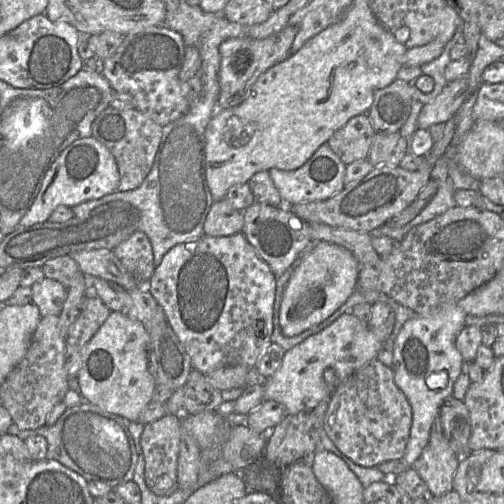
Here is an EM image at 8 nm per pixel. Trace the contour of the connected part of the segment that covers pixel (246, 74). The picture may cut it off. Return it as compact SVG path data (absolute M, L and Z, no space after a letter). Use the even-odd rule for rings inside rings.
M287 26L264 39L238 37L222 42L219 46L220 69L217 110L225 110L239 105L261 74L273 65L284 61L290 55L290 48L297 32L297 27Z

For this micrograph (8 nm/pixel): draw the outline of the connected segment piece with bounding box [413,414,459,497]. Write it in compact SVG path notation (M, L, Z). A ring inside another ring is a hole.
M440 414L434 421L428 444L413 467L425 482L430 497L442 496L453 490L453 479L459 459L443 436Z

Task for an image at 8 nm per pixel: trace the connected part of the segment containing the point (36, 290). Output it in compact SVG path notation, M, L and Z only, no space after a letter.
M44 277L32 286L32 302L38 307L41 317L59 316L67 297L67 288L57 280Z

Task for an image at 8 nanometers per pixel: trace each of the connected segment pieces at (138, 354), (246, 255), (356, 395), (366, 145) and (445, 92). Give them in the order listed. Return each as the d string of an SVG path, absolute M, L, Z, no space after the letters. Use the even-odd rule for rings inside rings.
M111 311L82 353L76 377L83 400L129 422L137 422L143 409L152 401L157 386L149 365L149 345L149 334L141 322L121 312Z
M242 232L228 236L203 234L193 241L172 247L155 268L146 287L163 308L167 322L191 359L192 368L208 374L217 368L233 365L256 369L258 359L272 343L276 278ZM262 329L267 333L266 338L260 337Z
M376 358L351 374L334 391L325 412L323 429L335 446L353 462L364 467L377 467L383 462L403 458L411 424L411 405L396 386L393 370Z
M360 114L349 119L329 138L327 144L344 164L349 165L368 157L374 135L368 114Z
M467 77L449 82L433 101L422 107L417 121L418 129L428 129L452 119L466 99L467 89Z

